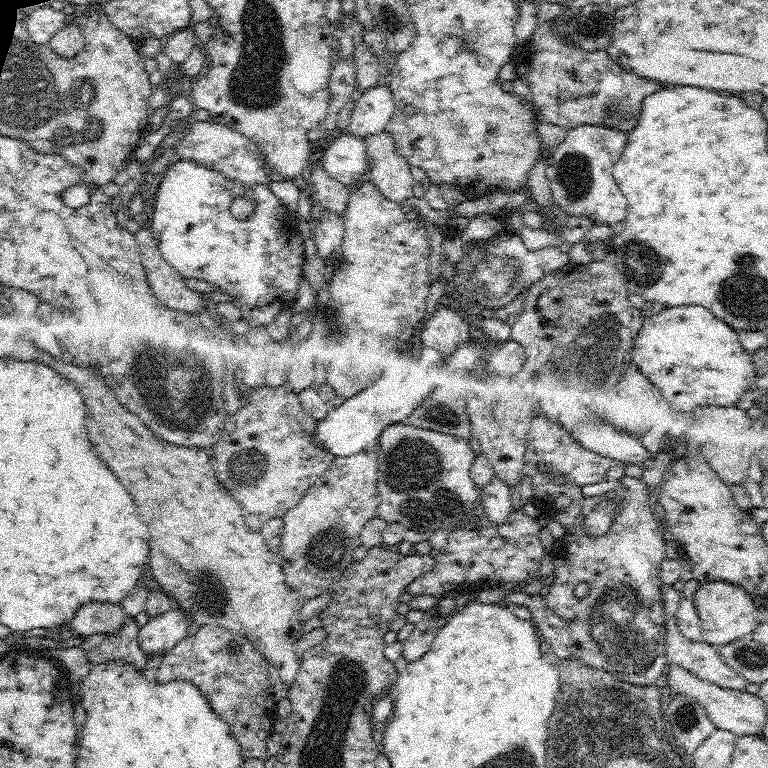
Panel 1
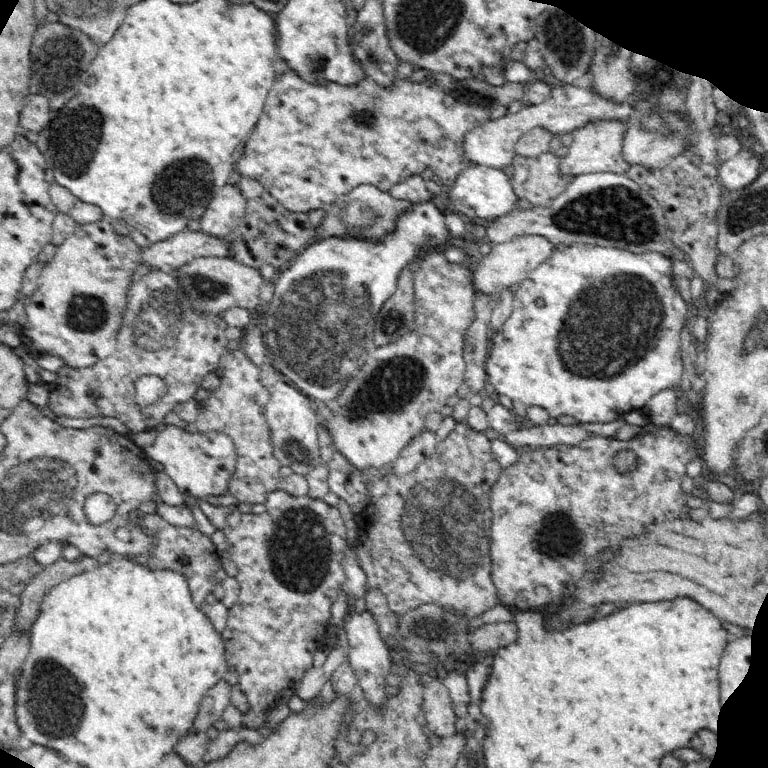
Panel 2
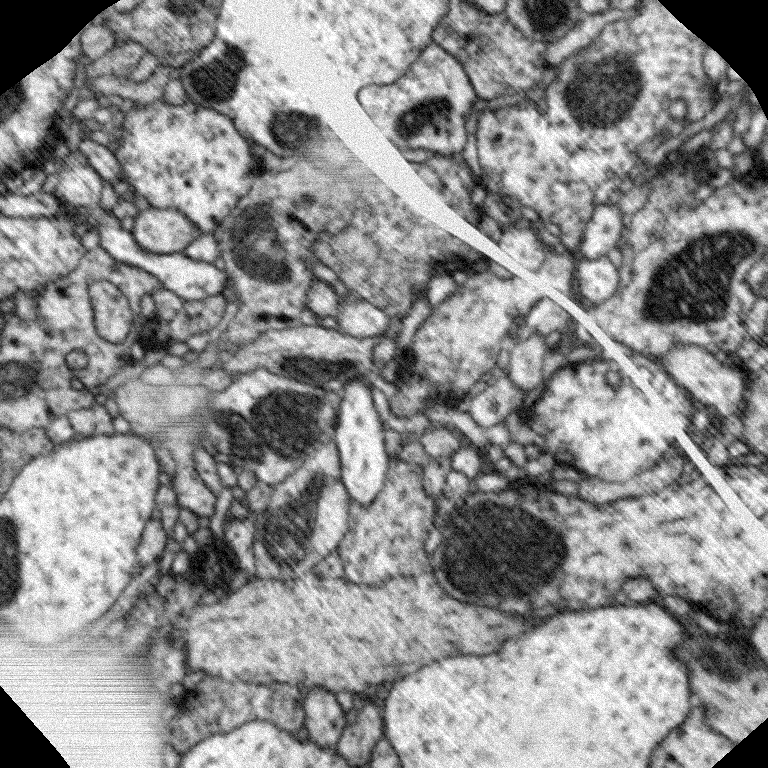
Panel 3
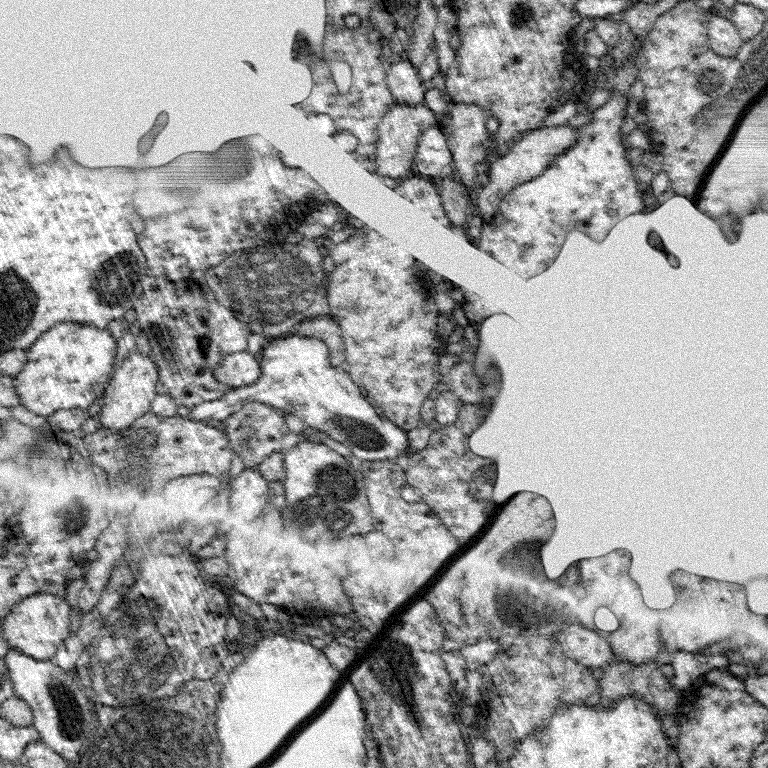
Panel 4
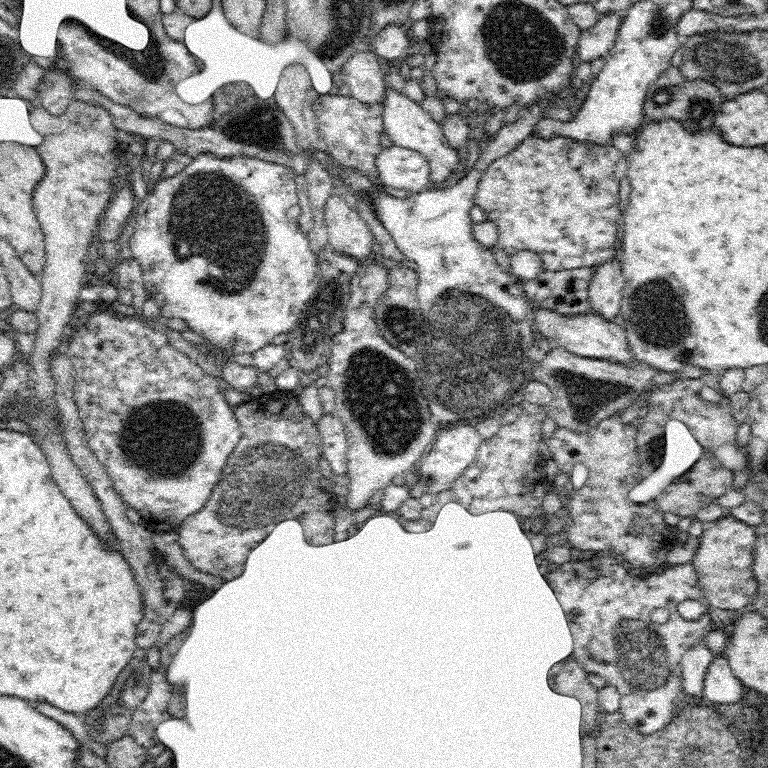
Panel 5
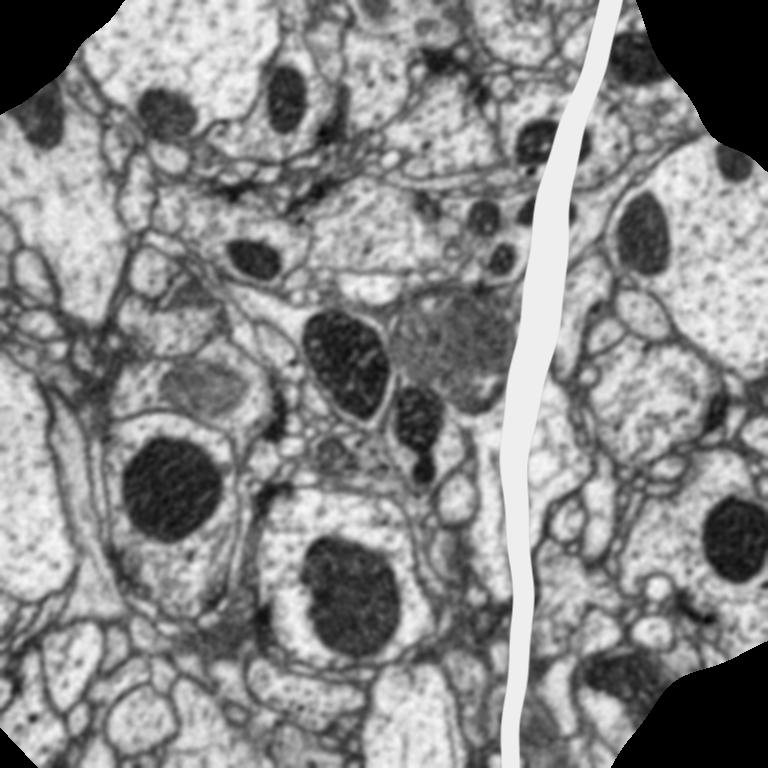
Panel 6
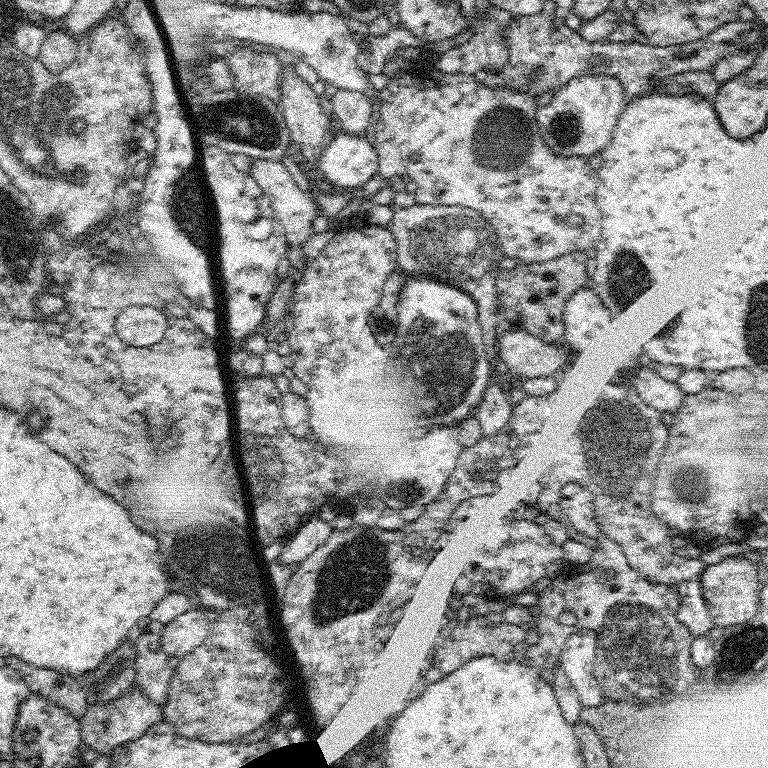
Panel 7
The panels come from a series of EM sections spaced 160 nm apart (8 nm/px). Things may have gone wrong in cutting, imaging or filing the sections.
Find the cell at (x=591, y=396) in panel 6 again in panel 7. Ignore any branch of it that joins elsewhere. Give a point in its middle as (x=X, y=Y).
(x=477, y=147)

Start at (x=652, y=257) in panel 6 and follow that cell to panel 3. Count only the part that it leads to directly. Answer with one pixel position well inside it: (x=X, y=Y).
(x=322, y=21)

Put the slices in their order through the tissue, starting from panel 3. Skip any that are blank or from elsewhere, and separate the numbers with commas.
3, 1, 4, 7, 2, 5, 6

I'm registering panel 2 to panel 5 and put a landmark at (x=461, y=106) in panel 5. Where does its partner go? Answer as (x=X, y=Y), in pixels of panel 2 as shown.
(x=447, y=102)

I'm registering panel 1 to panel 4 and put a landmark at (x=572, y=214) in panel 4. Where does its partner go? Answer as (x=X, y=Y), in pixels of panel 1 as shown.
(x=218, y=221)

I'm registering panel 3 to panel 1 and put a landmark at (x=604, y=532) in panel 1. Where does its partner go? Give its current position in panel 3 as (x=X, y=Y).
(x=100, y=328)

